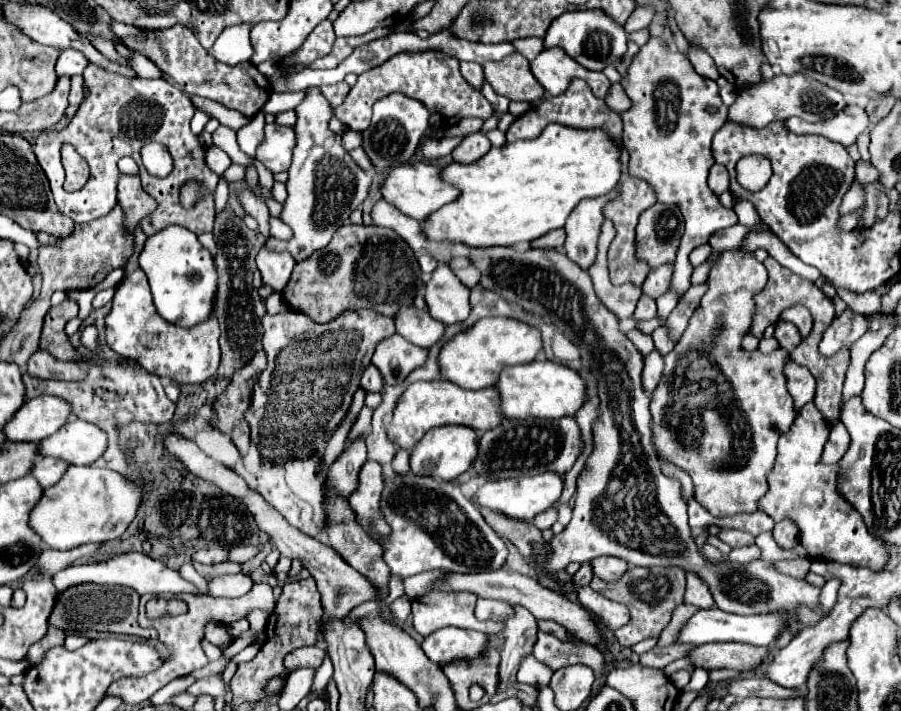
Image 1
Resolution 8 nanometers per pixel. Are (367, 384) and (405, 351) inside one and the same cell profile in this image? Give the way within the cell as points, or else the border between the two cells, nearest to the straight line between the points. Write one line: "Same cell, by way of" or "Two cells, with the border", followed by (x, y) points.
Two cells, with the border (372, 363), (376, 366), (378, 373), (381, 373), (382, 381), (386, 384), (386, 386)

